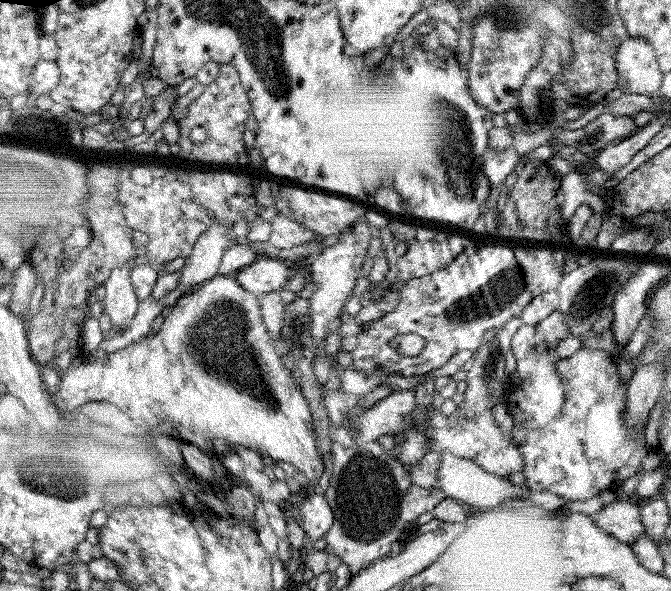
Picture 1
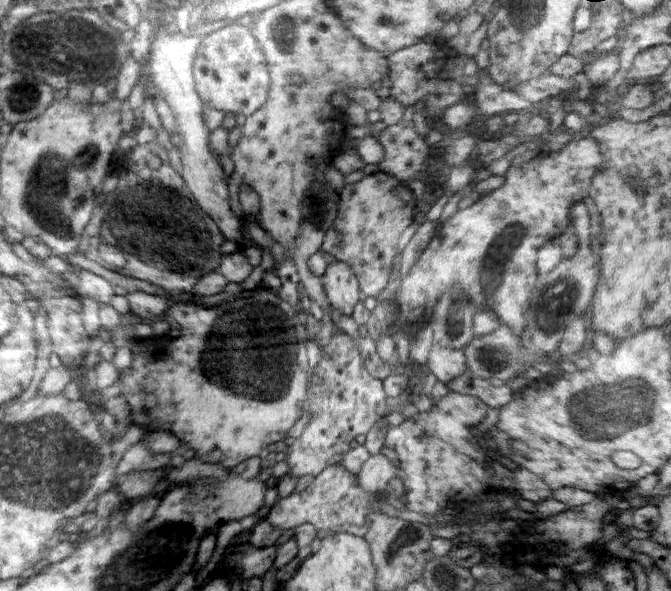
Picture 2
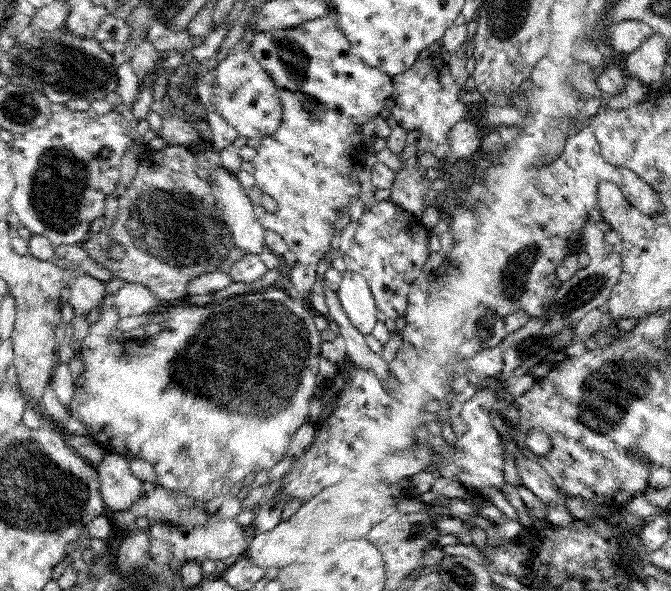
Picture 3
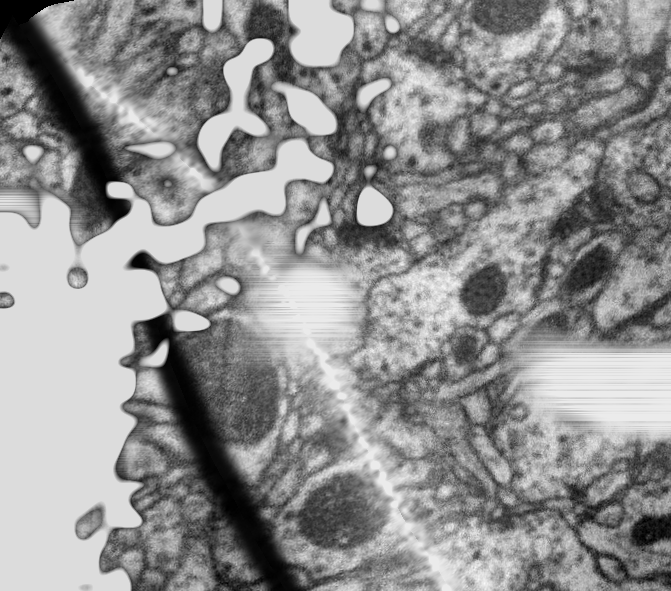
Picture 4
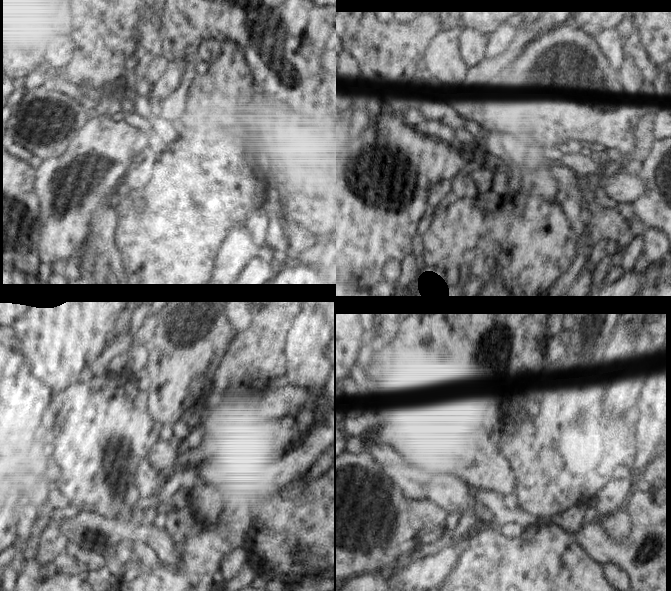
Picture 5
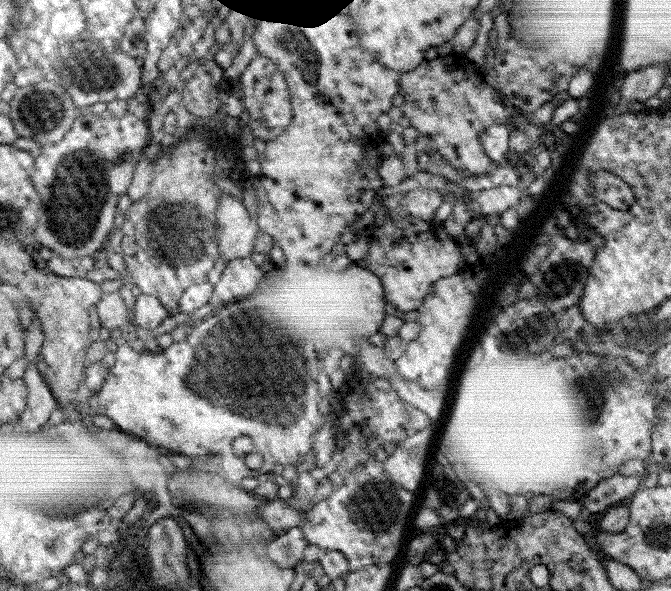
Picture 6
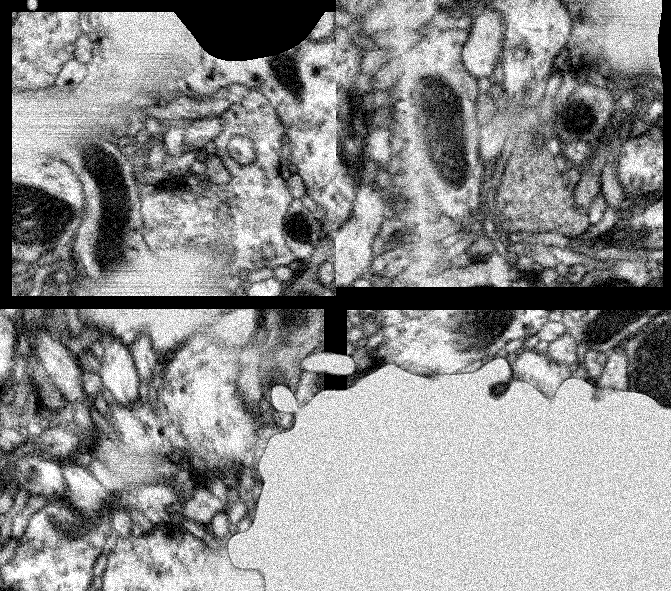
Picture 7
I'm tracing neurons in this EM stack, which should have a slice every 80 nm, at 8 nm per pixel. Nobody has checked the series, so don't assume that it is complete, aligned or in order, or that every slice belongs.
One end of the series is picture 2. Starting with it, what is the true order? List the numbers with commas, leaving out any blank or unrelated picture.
2, 3, 6, 4, 5, 1, 7

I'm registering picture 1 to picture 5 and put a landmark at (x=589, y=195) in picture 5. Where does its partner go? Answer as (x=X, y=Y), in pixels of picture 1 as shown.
(x=283, y=530)

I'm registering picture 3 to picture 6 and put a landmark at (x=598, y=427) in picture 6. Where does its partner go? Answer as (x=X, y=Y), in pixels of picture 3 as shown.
(x=619, y=432)

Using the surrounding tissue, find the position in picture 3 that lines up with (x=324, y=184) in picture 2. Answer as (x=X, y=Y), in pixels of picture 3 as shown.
(x=341, y=204)

